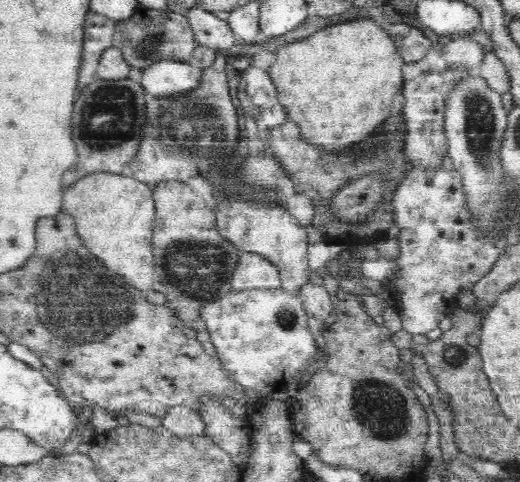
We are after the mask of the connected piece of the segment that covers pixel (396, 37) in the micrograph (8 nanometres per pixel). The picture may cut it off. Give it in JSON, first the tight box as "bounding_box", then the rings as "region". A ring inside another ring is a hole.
{"bounding_box":[385,24,431,62],"region":[[[388,24],[385,28],[404,62],[418,62],[428,54],[431,44],[420,30],[408,24]]]}

